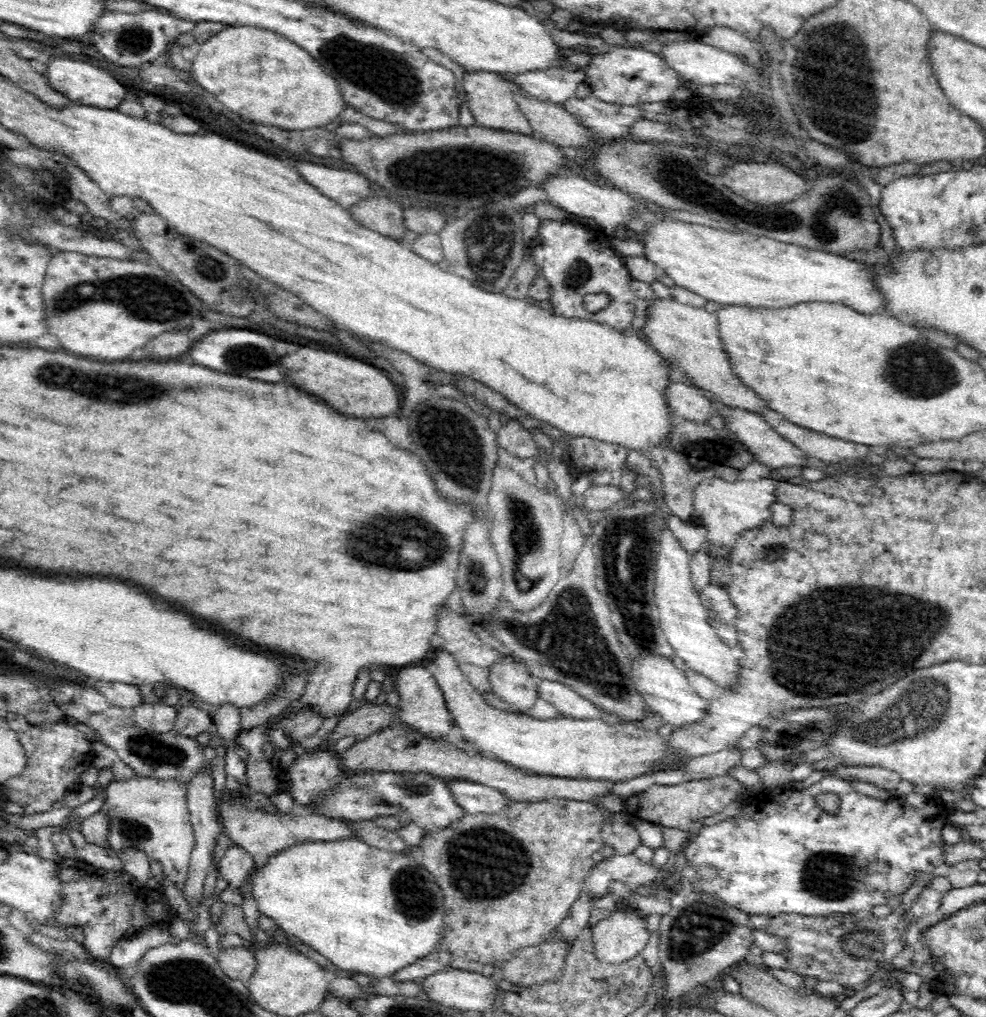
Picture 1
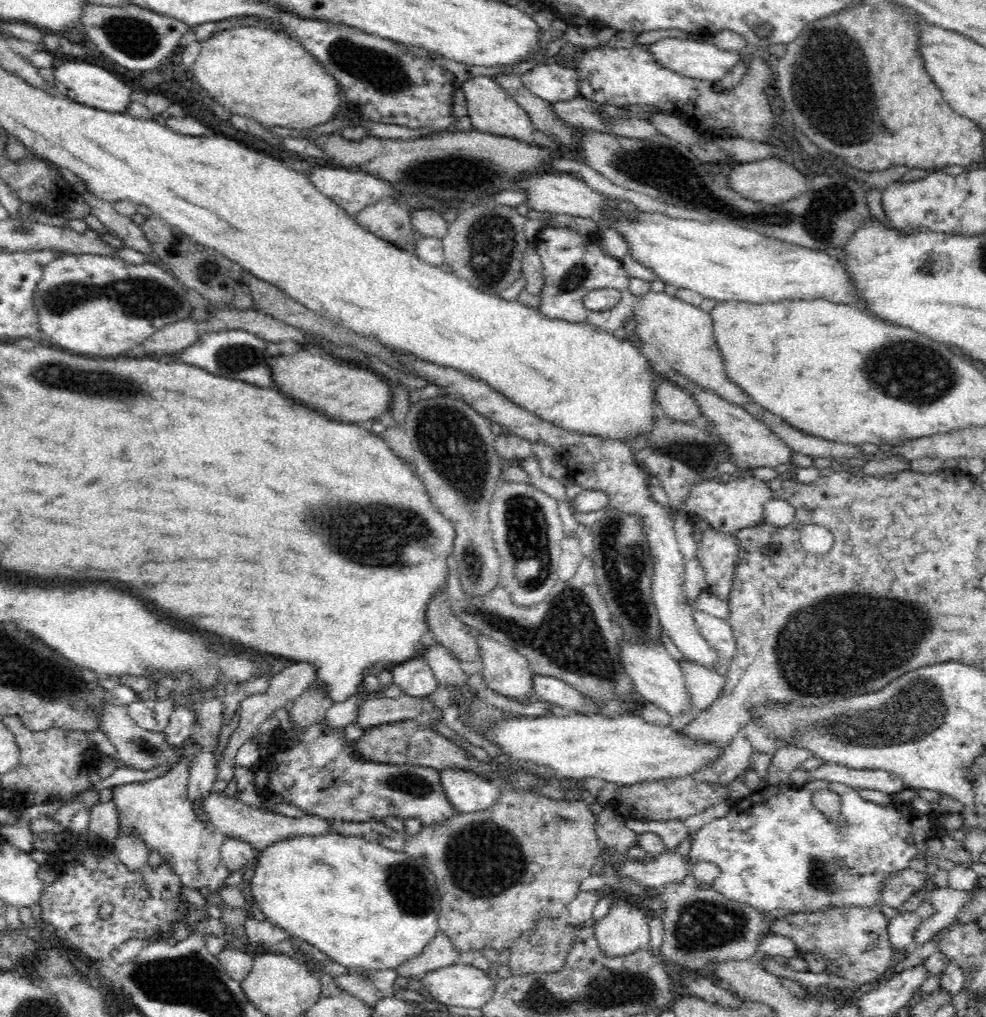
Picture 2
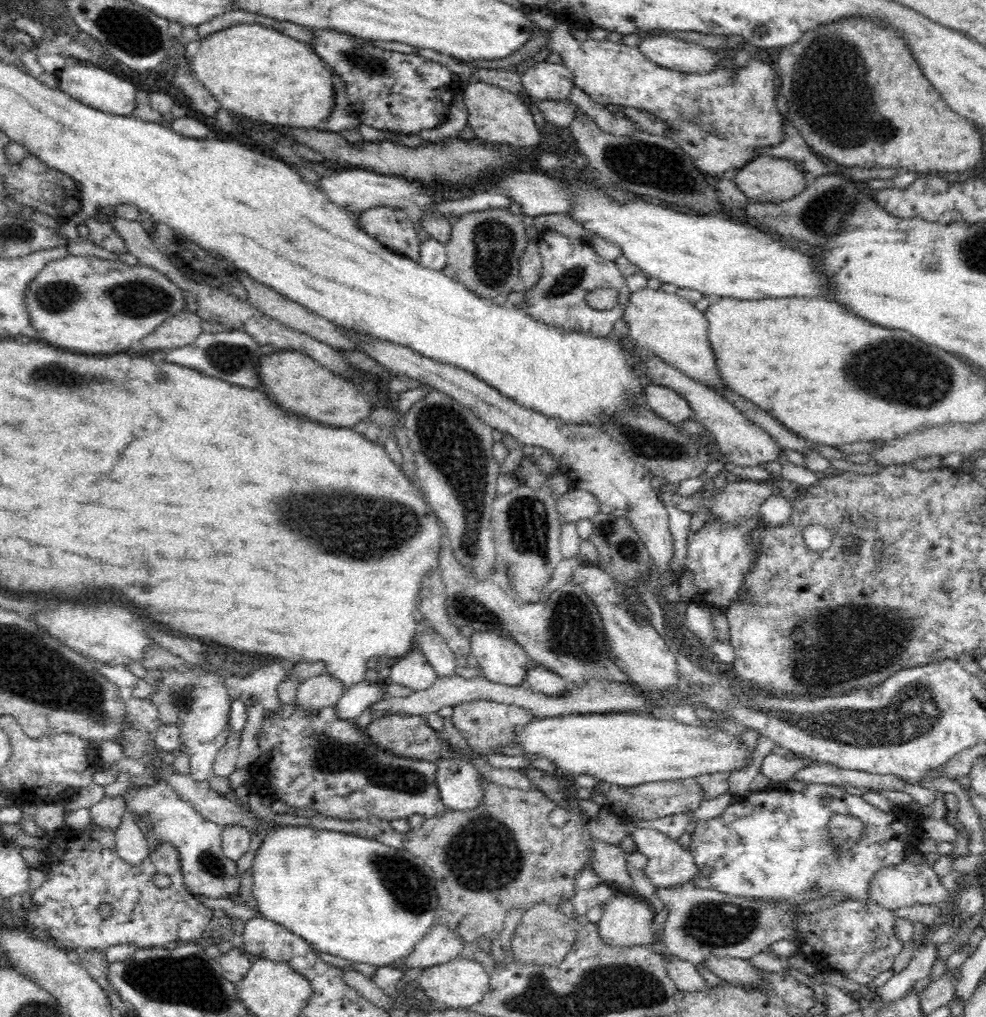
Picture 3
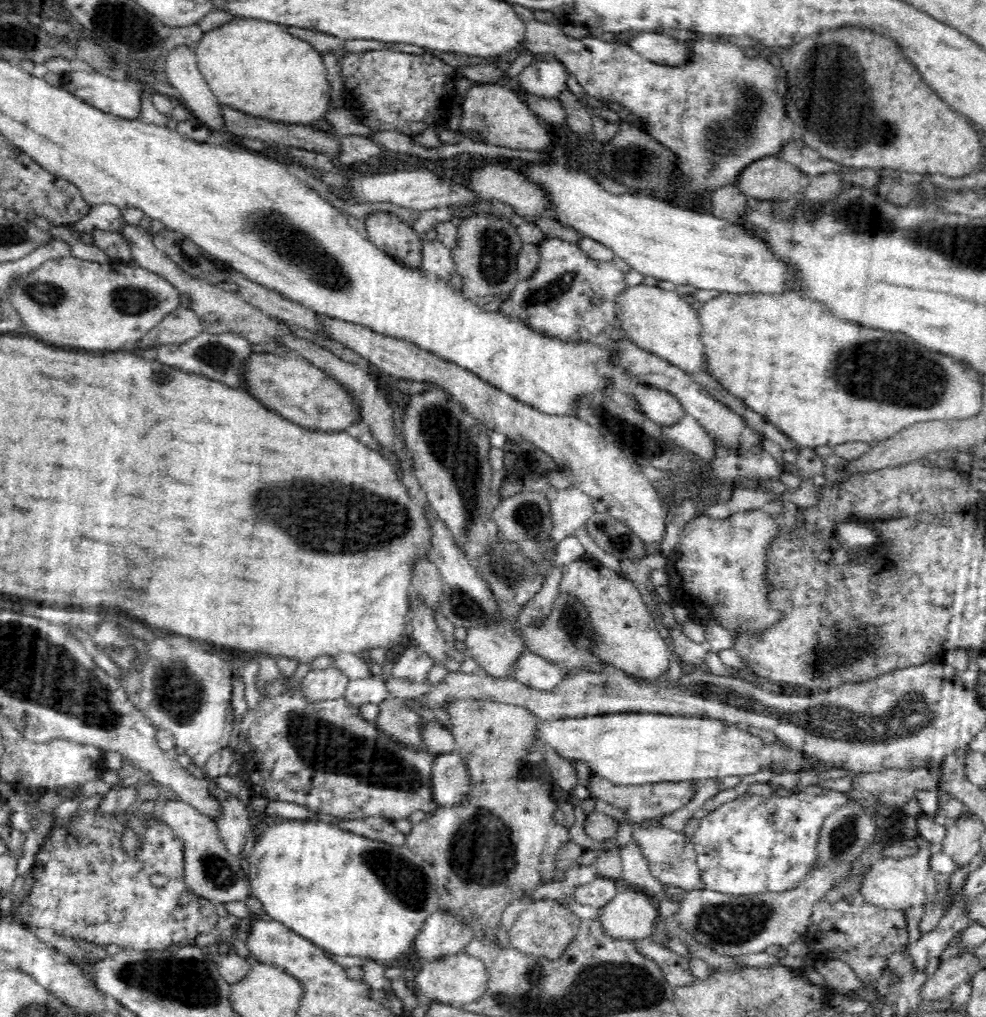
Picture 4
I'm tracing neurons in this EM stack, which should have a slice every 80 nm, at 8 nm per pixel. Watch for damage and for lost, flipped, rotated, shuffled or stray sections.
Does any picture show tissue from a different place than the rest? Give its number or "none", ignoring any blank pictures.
none

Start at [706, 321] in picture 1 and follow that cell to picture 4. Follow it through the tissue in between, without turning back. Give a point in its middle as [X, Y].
[660, 322]

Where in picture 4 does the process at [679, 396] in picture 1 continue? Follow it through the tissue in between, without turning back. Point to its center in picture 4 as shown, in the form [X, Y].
[663, 409]

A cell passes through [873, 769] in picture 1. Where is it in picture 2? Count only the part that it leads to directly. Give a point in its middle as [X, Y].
[863, 779]

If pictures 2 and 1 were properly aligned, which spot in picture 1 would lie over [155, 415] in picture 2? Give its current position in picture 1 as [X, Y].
[155, 415]

